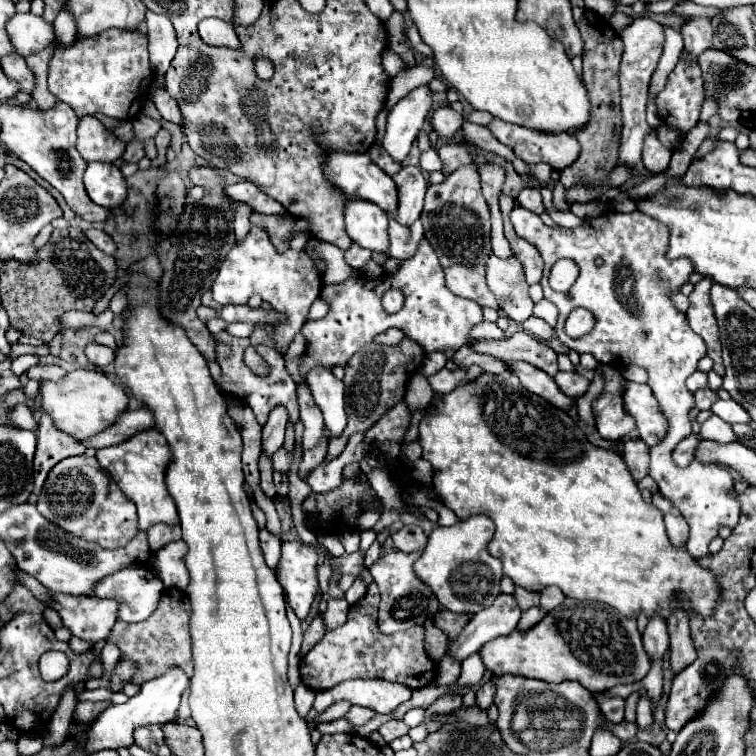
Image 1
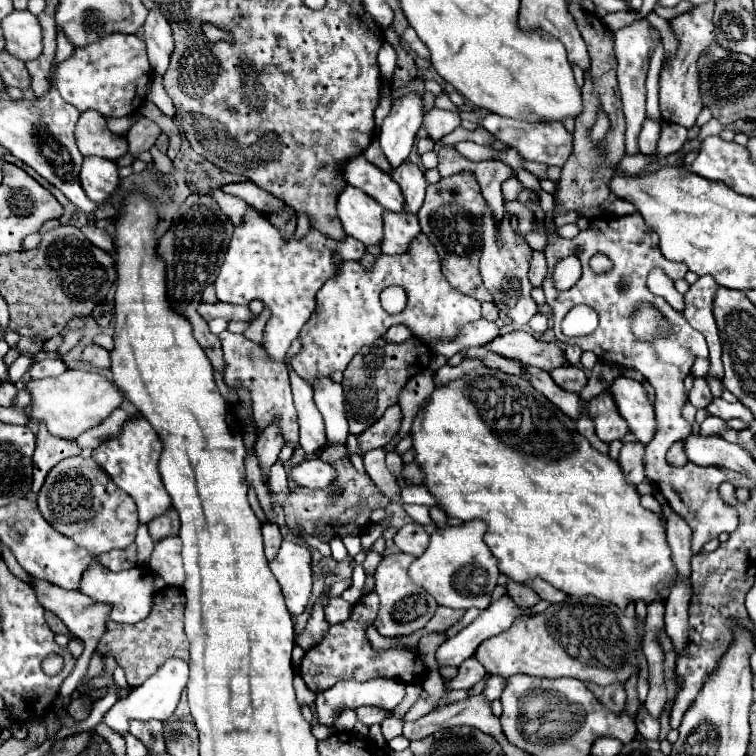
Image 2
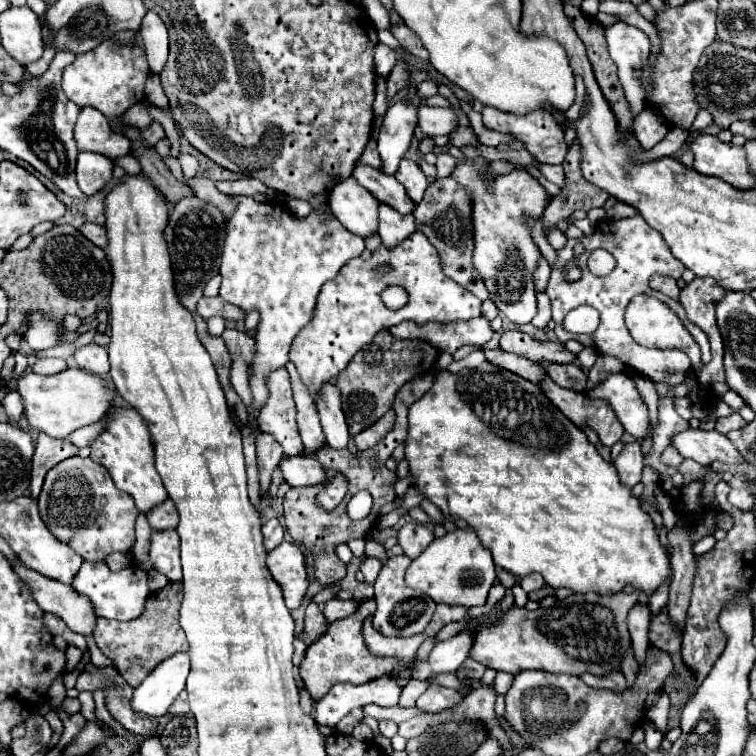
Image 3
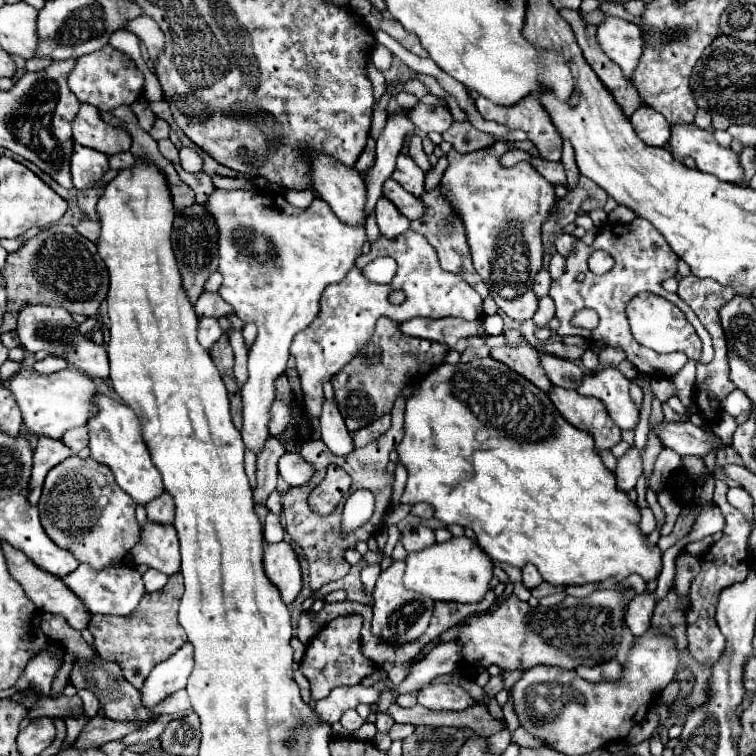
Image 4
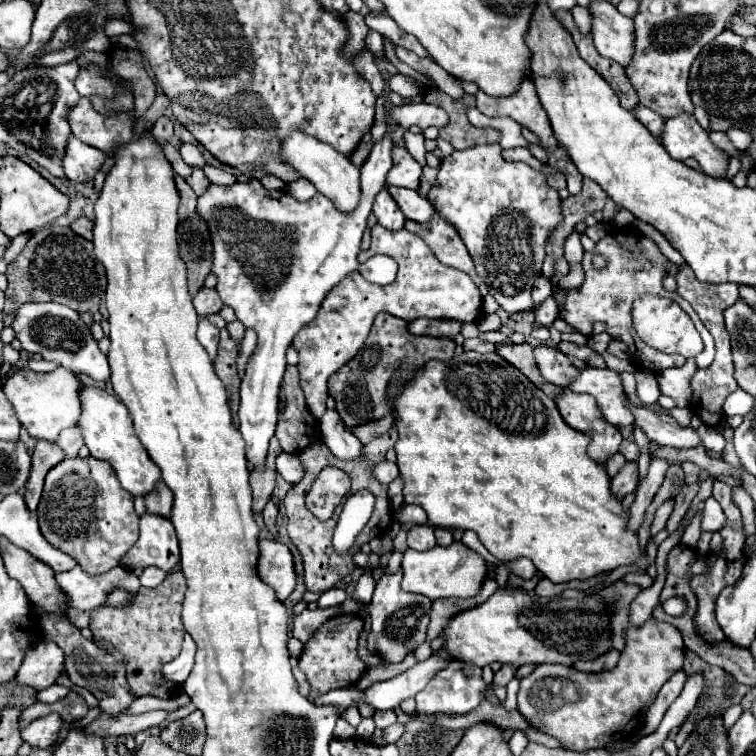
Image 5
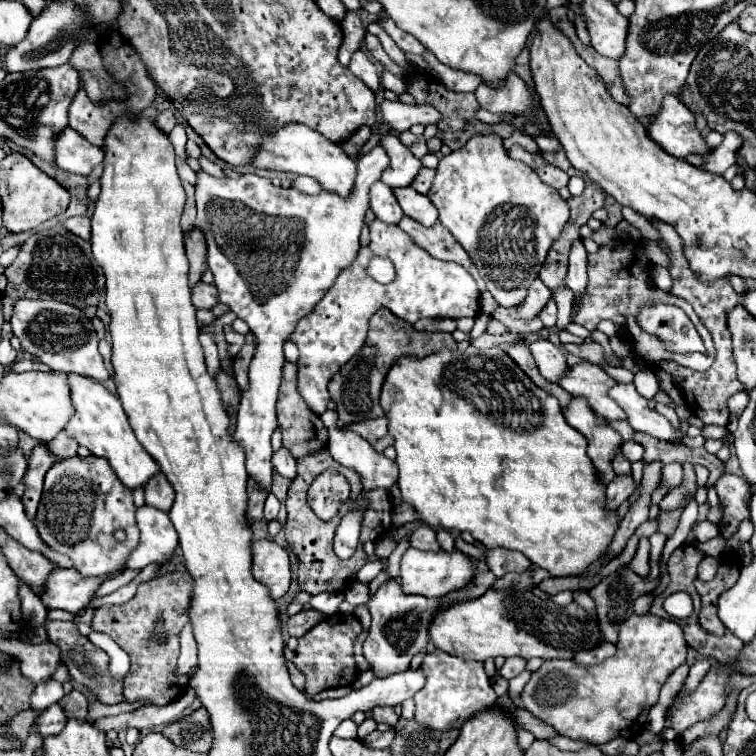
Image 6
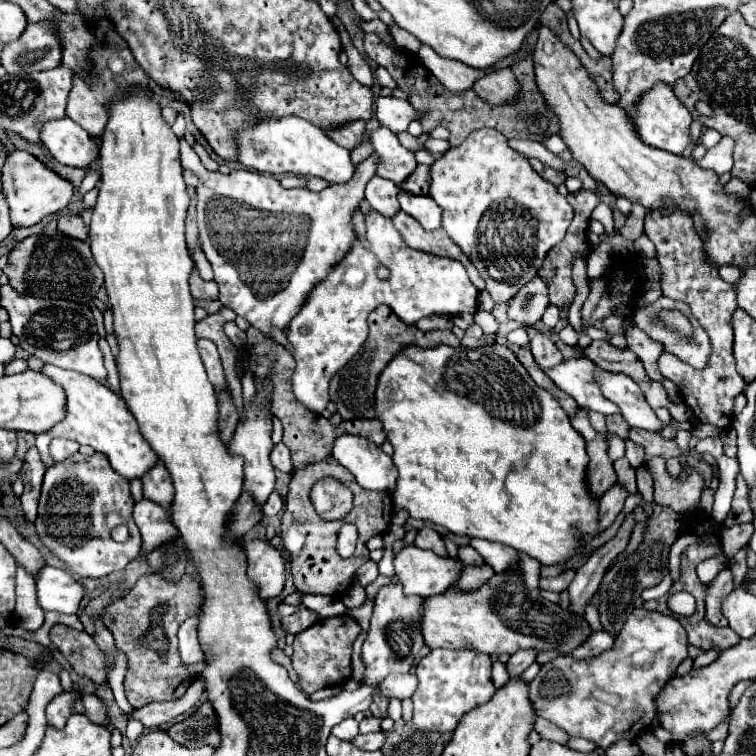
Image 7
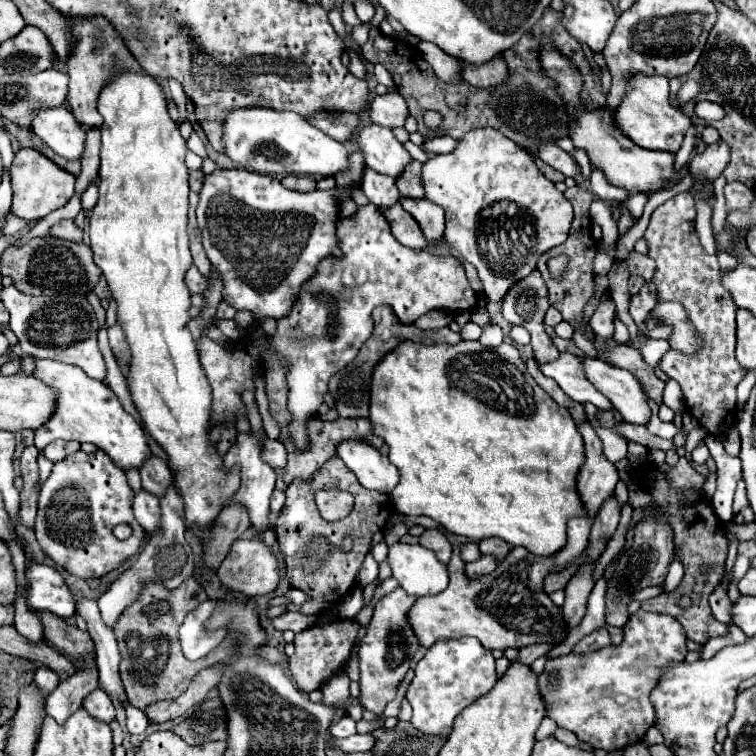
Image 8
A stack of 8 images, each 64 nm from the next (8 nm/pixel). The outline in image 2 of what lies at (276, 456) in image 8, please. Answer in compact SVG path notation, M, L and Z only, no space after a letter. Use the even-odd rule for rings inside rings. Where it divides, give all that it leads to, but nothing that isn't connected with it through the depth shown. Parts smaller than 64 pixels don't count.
M304 460L292 468L292 476L300 486L326 488L336 480L336 470L322 460Z

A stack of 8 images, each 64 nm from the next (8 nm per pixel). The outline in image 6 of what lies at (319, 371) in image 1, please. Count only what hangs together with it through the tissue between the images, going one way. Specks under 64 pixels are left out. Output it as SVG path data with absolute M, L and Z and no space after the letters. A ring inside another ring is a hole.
M326 410L320 418L322 418L322 422L324 422L326 430L328 430L328 452L342 466L354 468L362 476L362 484L364 484L366 490L372 490L372 488L390 488L398 480L398 466L396 466L396 462L388 460L384 454L378 454L372 448L372 444L366 442L362 436L358 436L358 434L354 434L350 430L338 428L338 414L336 414L336 410Z

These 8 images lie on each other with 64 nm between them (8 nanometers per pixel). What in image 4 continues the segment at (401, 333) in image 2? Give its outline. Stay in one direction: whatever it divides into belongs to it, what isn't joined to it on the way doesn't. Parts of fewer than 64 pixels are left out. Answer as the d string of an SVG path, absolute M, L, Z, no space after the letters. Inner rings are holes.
M418 318L418 320L410 320L410 322L400 324L400 332L404 336L414 336L414 338L424 338L424 340L446 344L450 350L454 350L456 342L462 338L486 334L482 320L466 322L462 318L442 318L442 320Z

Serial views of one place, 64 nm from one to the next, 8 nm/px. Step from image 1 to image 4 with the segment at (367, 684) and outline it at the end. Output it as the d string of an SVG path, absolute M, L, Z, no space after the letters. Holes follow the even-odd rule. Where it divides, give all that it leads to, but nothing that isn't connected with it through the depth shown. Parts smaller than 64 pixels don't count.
M384 678L372 686L362 686L362 684L356 684L356 686L336 686L326 698L318 700L314 704L314 710L318 710L318 718L326 724L336 724L340 720L340 716L350 710L350 708L356 708L358 704L374 704L374 702L380 702L380 696L382 692L386 690L394 690L396 686Z

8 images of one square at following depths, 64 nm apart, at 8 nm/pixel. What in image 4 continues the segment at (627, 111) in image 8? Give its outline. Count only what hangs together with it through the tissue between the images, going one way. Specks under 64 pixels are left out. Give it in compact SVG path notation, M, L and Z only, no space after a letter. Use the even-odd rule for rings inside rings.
M676 124L672 126L672 132L670 132L670 146L672 146L672 156L676 160L682 160L684 156L692 156L700 172L714 174L716 178L724 182L732 182L732 184L744 182L744 170L740 166L740 156L732 148L722 148L710 130L706 132L694 124Z

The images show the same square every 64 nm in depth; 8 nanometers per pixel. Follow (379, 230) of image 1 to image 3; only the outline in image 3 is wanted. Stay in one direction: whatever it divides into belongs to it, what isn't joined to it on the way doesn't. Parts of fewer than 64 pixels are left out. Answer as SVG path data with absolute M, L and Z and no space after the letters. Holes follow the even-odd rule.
M352 176L332 186L330 210L352 234L362 238L378 234L378 200L368 190L362 190Z

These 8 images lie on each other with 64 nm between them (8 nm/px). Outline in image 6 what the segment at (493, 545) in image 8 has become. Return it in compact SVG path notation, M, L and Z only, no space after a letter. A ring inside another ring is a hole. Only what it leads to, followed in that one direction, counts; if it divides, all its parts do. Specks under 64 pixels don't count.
M486 550L486 562L496 578L502 578L506 572L526 572L532 566L524 554L512 550Z

